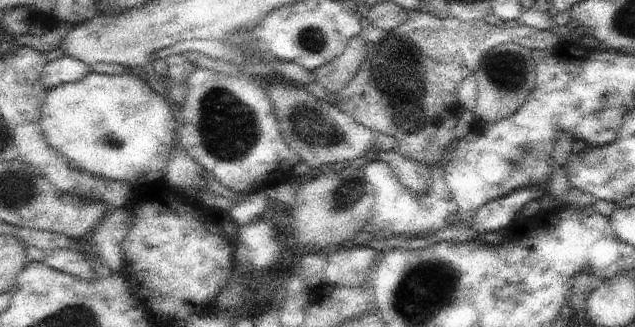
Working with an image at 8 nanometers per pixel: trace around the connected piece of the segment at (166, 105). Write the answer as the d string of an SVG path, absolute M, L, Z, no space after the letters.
M89 71L79 81L49 89L41 109L39 127L49 145L68 160L73 159L79 168L108 180L125 180L135 188L166 177L169 157L176 147L179 130L173 108L171 103L135 73L108 75Z

